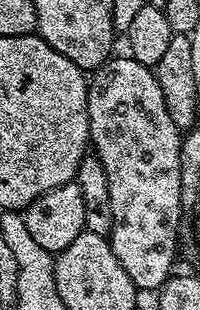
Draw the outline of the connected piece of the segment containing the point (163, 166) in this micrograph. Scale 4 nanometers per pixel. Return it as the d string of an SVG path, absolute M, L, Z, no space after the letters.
M129 56L118 57L93 71L86 87L89 145L108 176L114 221L108 235L112 252L138 291L156 292L175 269L174 257L180 251L182 134L168 117L164 92L160 92L153 69Z

